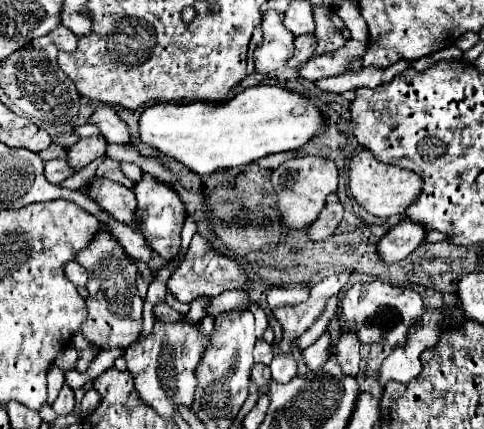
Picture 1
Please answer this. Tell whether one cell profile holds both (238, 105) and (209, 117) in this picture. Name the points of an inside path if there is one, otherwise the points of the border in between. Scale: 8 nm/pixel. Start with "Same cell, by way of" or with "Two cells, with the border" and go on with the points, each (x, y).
Same cell, by way of (223, 116)

